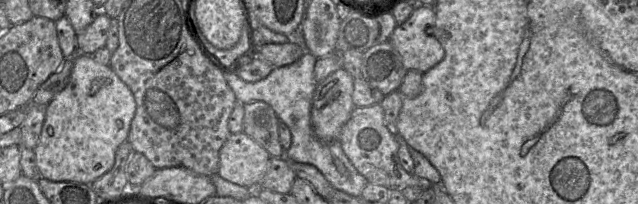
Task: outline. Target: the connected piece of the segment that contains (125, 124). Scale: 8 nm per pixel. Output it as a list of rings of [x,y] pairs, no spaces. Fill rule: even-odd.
[[[78,53],[67,85],[46,107],[41,134],[33,149],[42,178],[90,185],[113,167],[115,153],[127,141],[135,112],[133,93],[113,69],[98,63],[92,55]]]

